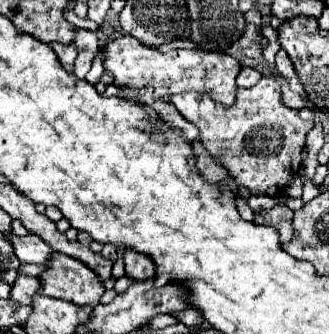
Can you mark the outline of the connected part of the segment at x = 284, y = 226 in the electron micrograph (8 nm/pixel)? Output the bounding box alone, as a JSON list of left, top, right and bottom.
[257,206,295,244]

